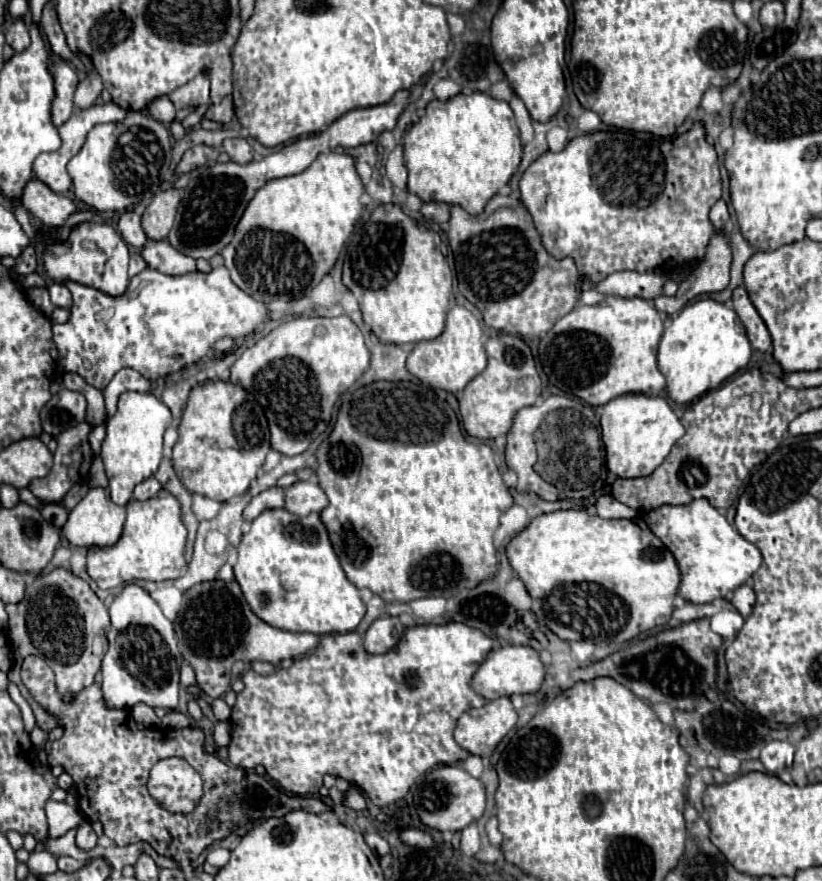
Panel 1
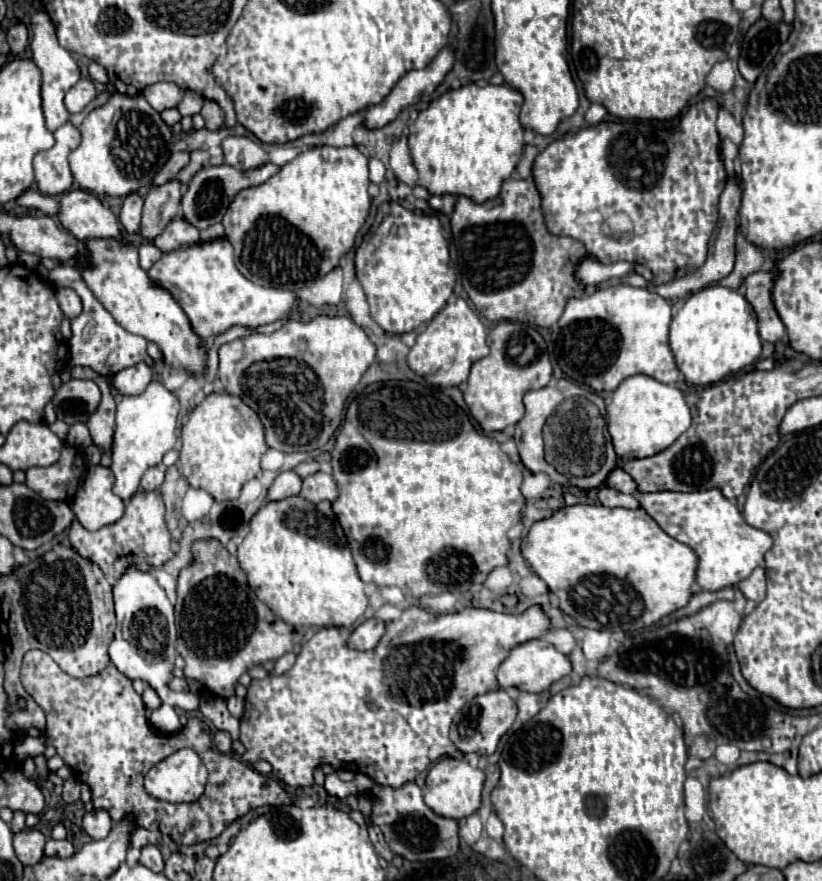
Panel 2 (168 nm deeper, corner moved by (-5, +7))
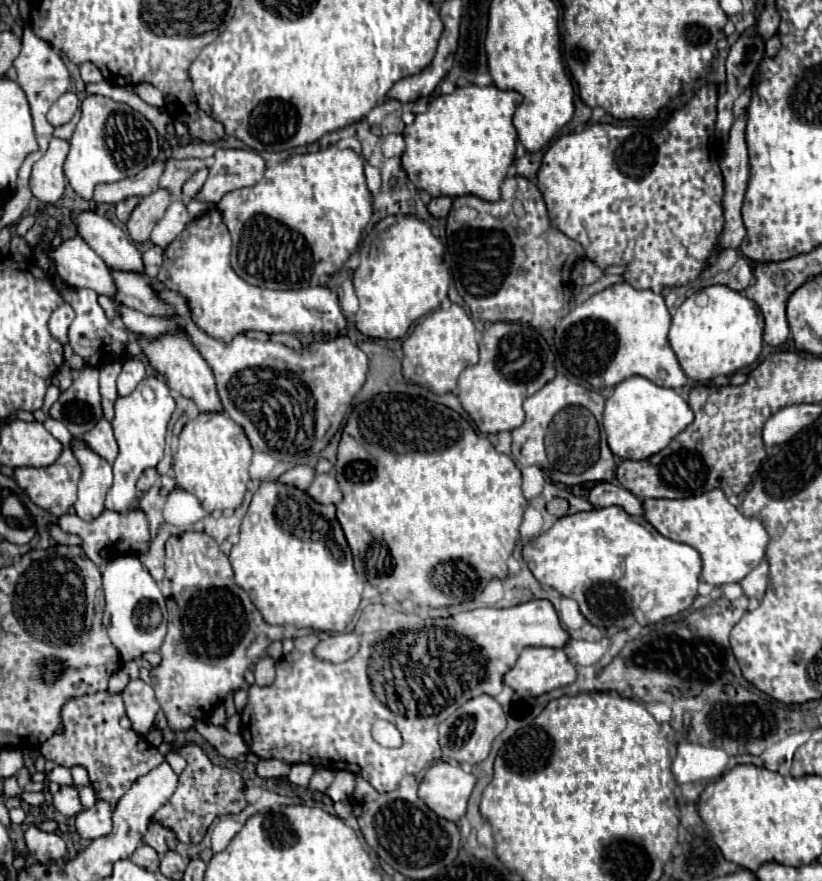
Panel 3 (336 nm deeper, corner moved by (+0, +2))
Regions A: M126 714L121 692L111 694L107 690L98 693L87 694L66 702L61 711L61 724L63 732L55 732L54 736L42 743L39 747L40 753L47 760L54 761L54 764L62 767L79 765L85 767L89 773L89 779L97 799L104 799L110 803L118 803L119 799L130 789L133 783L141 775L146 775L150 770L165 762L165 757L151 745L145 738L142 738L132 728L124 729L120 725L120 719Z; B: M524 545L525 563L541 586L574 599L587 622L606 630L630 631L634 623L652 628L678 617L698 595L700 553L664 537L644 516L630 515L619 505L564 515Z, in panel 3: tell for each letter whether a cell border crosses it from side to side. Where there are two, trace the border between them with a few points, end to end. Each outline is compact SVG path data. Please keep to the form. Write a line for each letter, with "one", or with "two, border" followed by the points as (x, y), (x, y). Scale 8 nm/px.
A: one
B: one

